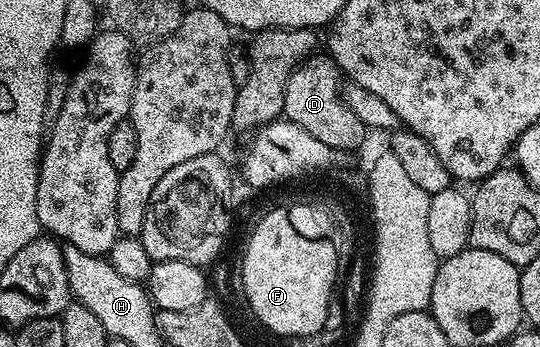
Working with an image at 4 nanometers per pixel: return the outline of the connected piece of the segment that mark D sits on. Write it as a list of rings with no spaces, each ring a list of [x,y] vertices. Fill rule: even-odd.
[[[316,52],[305,58],[290,76],[290,84],[286,84],[283,117],[298,124],[298,128],[306,128],[314,140],[322,140],[322,144],[341,152],[358,149],[366,135],[362,120],[358,120],[358,116],[354,116],[344,102],[340,67],[324,52]]]

